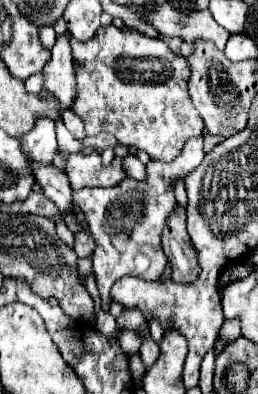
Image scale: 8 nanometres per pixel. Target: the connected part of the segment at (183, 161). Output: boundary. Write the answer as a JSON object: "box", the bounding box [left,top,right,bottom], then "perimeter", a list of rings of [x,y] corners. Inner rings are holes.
{"box":[74,137,202,311],"perimeter":[[[196,137],[190,139],[188,145],[184,145],[182,153],[174,161],[164,163],[152,159],[146,165],[146,181],[136,181],[128,177],[112,189],[82,189],[76,193],[74,203],[78,203],[78,207],[84,211],[90,231],[98,245],[92,255],[92,261],[104,311],[110,309],[110,287],[116,279],[124,275],[136,275],[144,281],[156,281],[164,273],[168,261],[160,245],[160,233],[168,215],[172,213],[172,207],[176,205],[172,181],[178,177],[184,179],[190,171],[194,171],[200,165],[202,159],[202,137]]]}

